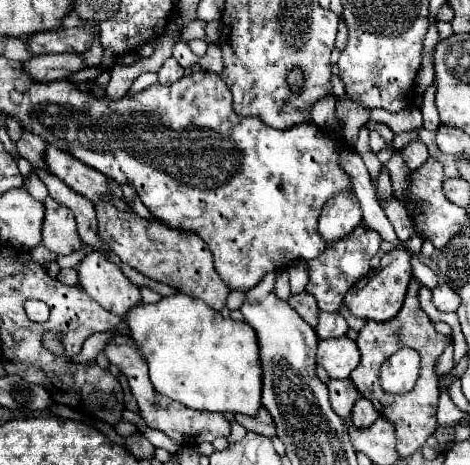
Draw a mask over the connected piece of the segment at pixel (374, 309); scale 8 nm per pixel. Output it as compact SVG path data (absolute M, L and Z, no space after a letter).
M392 249L390 253L386 253L382 257L382 263L380 263L380 269L378 271L370 271L364 279L360 279L346 293L346 307L354 315L358 315L362 319L372 319L372 321L380 321L380 323L390 321L402 309L402 303L404 303L404 297L406 297L406 289L408 289L410 279L412 279L410 253L406 249Z

